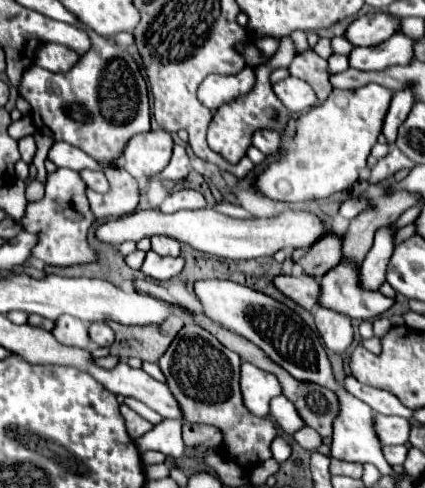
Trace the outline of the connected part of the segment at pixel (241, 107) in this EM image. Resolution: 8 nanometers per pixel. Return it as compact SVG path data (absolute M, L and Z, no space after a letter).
M282 36L278 40L280 40L280 46L278 46L276 54L266 64L260 64L256 68L256 84L254 84L254 88L248 94L242 94L242 98L234 98L234 102L226 102L226 106L218 108L216 114L212 116L210 126L208 126L208 146L212 150L216 150L218 154L222 154L232 164L238 162L246 154L246 148L250 146L254 130L274 128L274 130L282 132L284 126L286 126L286 122L288 122L290 112L282 106L282 102L272 92L268 76L270 76L272 70L284 66L282 60L286 60L286 68L290 66L292 58L296 56L296 46L294 46L294 42L292 42L290 36Z

